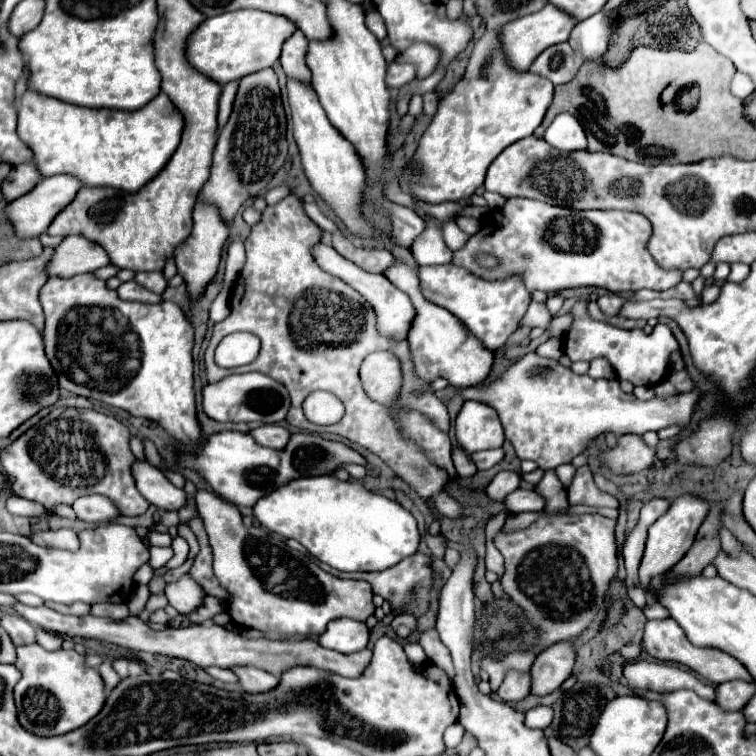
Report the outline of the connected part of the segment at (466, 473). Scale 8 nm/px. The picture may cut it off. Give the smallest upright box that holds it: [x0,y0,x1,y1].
[452,446,476,478]

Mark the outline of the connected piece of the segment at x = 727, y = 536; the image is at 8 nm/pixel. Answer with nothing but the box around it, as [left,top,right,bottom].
[720,528,742,554]

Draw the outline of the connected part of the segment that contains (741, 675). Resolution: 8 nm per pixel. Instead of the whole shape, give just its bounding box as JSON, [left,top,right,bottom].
[644,618,752,684]

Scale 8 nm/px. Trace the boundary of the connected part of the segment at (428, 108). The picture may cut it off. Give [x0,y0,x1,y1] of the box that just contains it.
[423,92,438,118]

